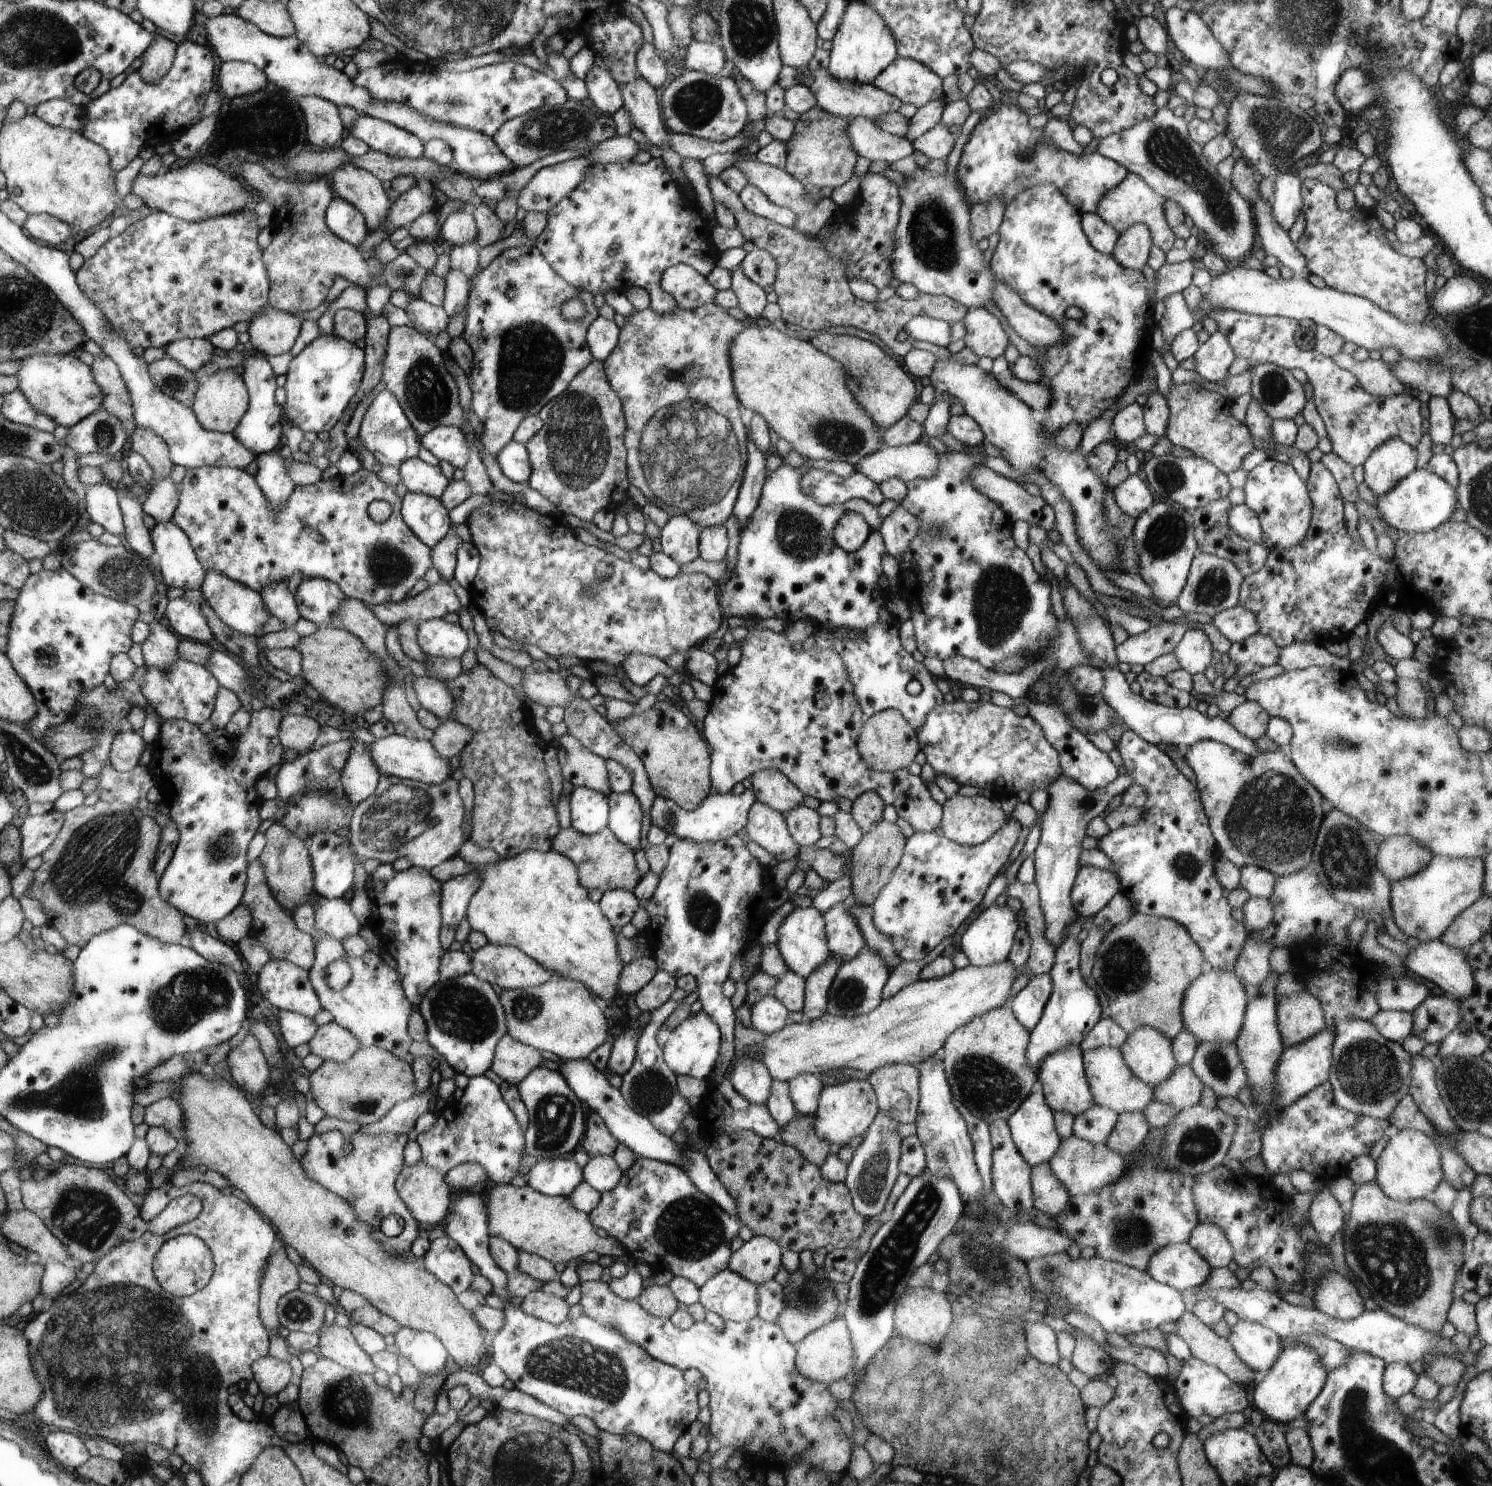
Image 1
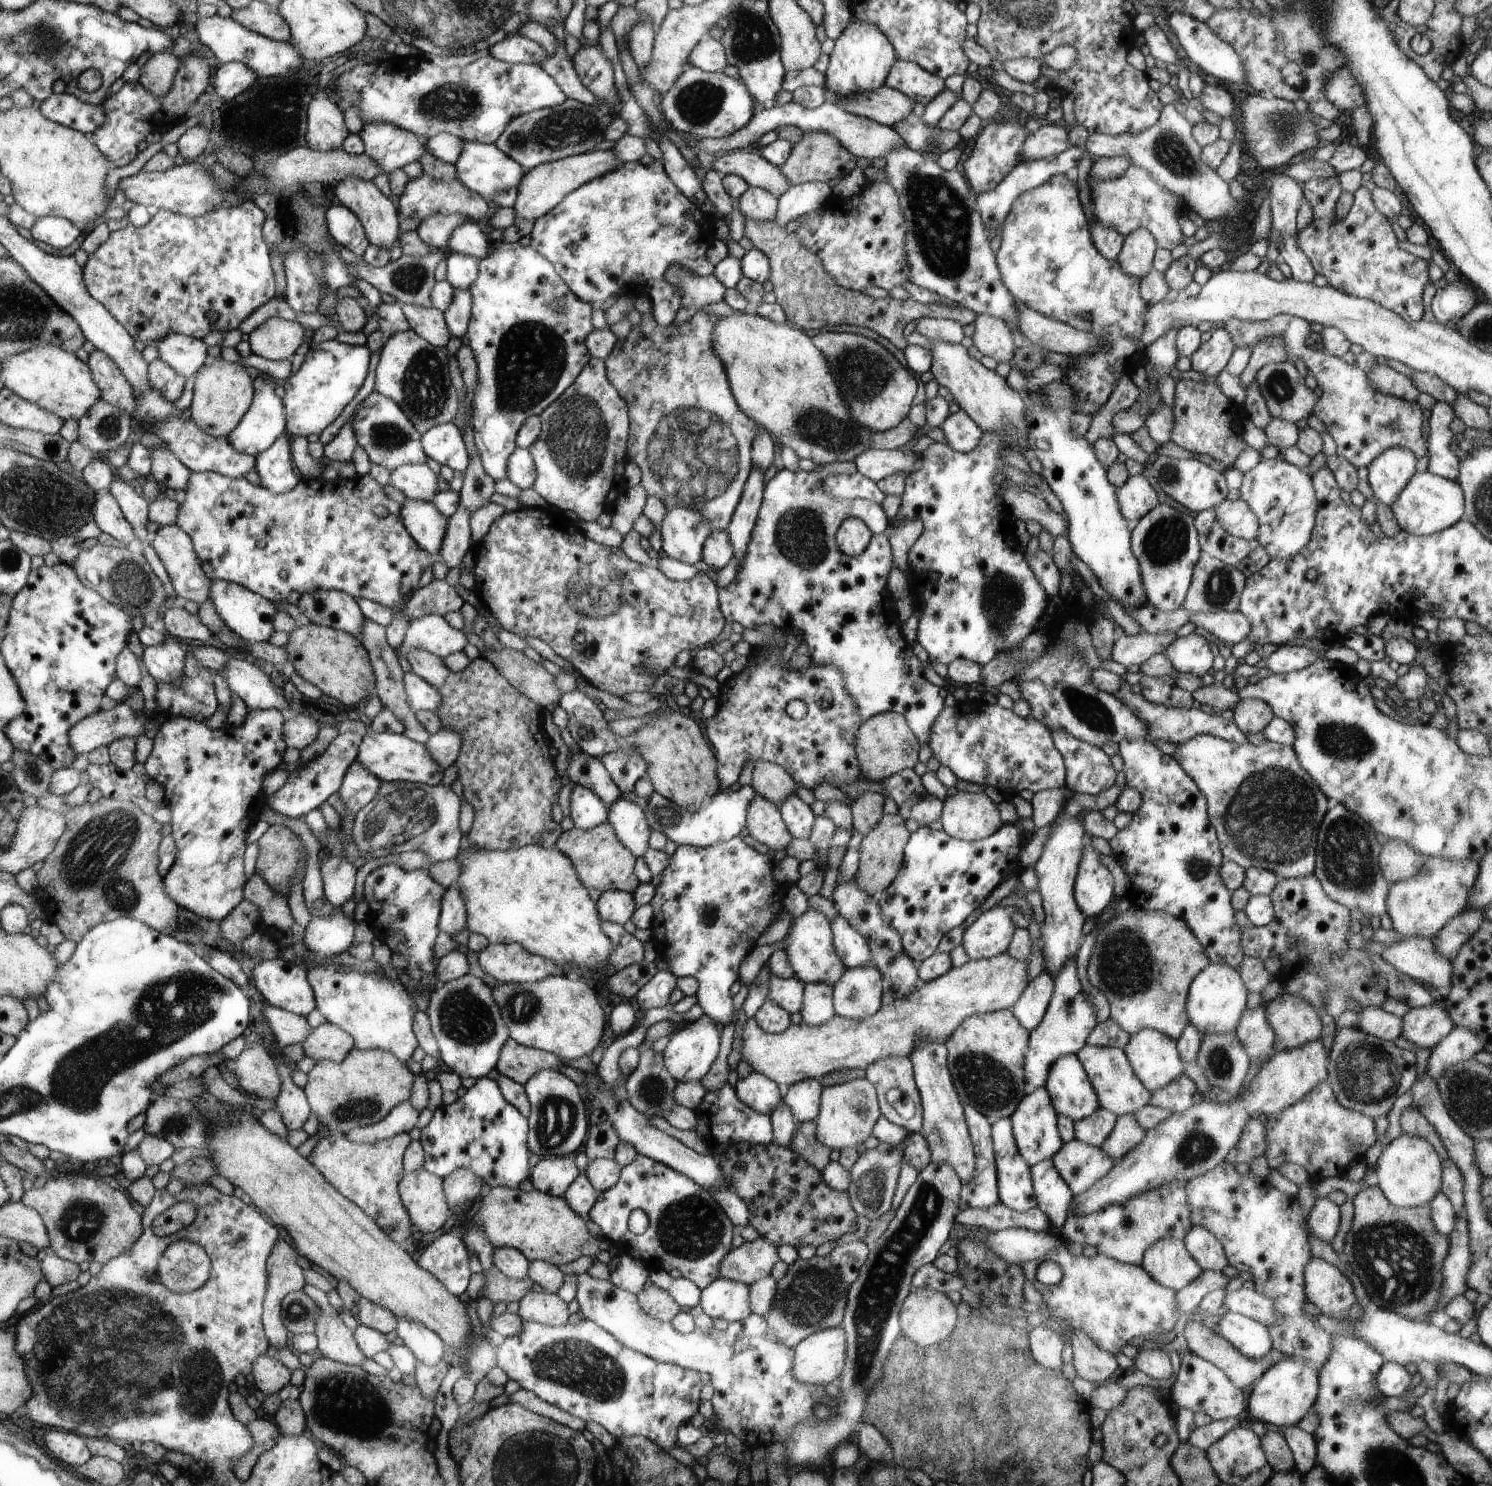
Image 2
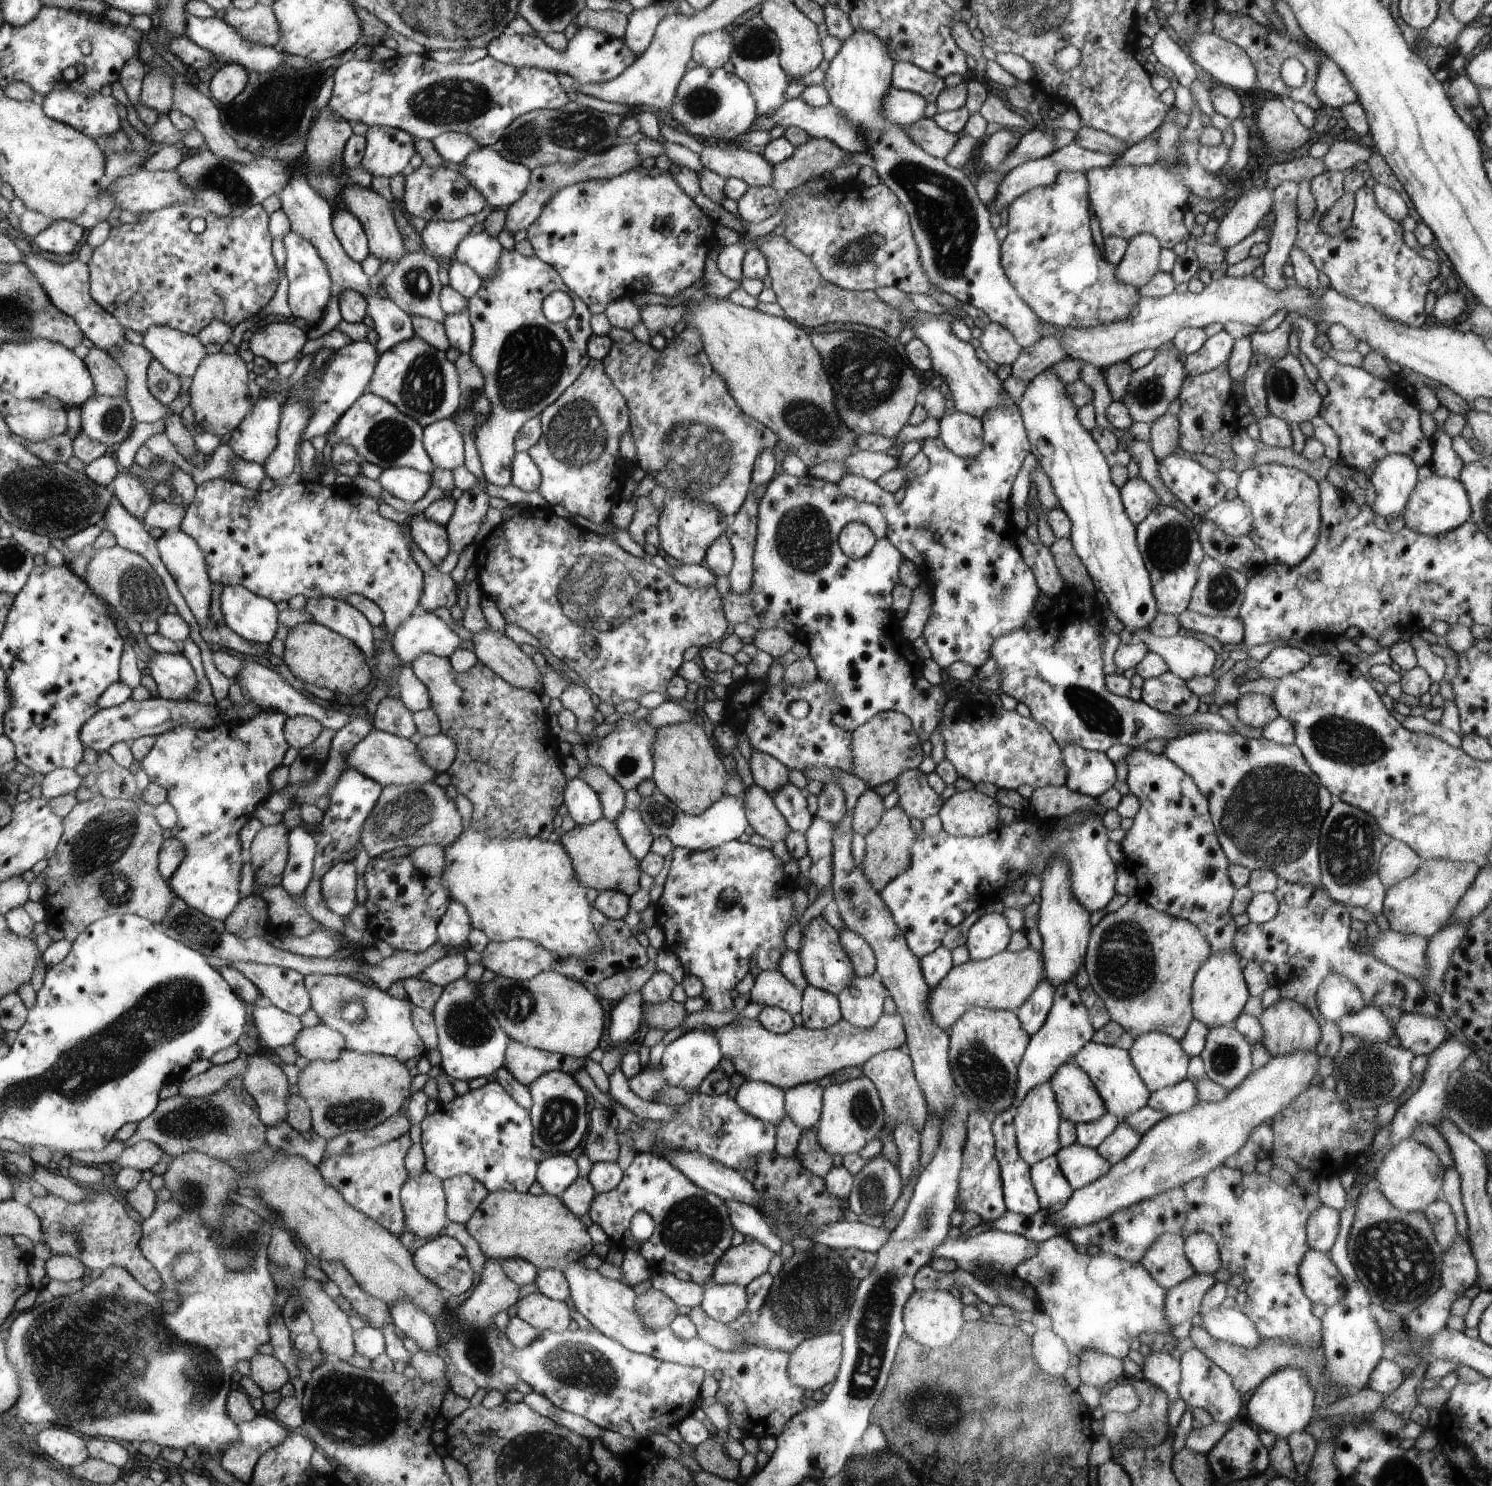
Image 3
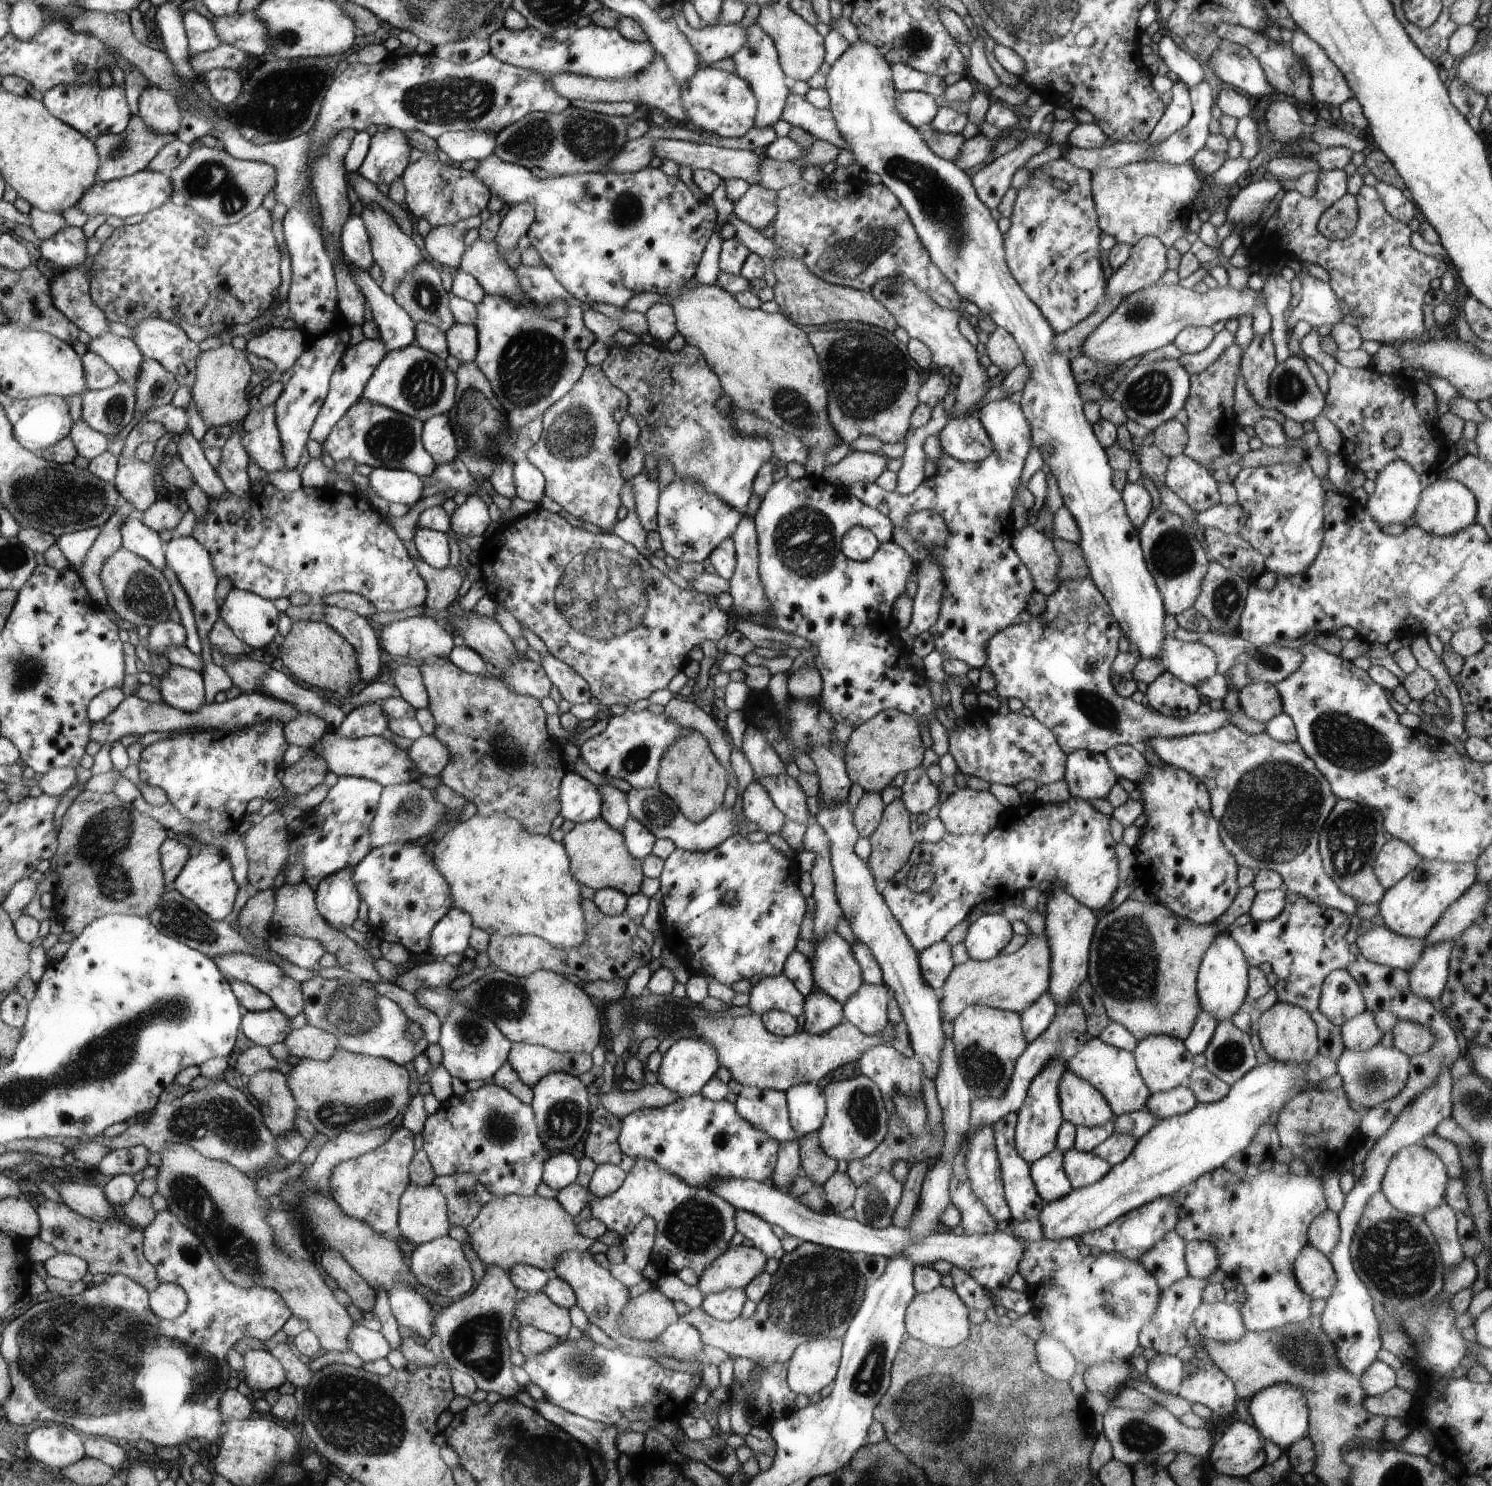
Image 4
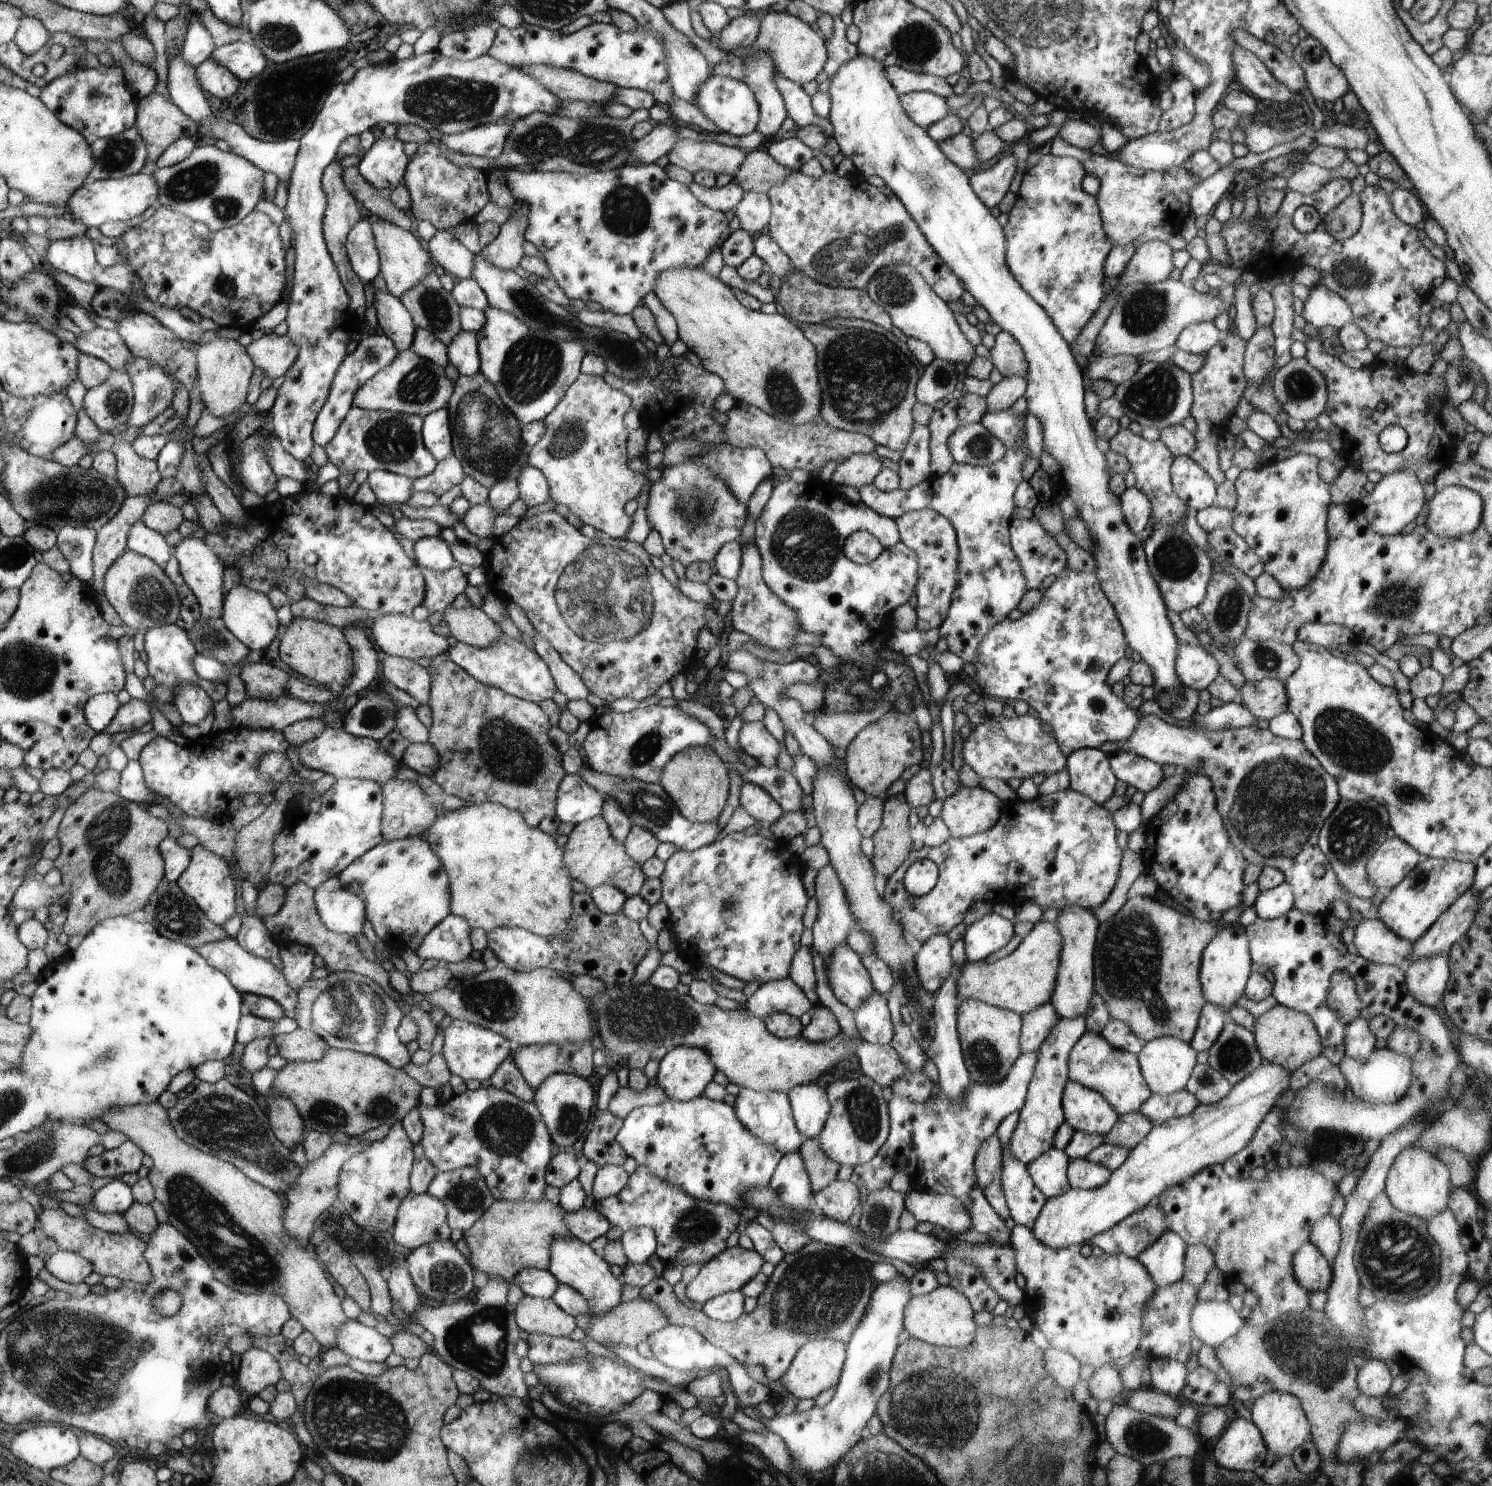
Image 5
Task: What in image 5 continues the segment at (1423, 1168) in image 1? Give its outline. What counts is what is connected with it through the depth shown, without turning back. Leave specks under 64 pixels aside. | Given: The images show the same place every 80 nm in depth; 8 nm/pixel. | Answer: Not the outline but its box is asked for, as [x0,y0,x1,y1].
[1385,1147,1453,1224]

